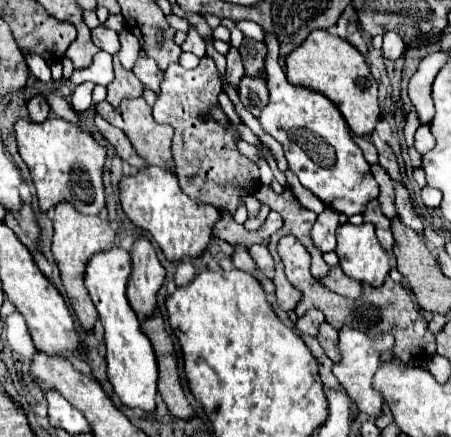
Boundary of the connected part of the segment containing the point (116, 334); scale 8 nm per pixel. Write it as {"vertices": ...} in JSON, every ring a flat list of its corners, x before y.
{"vertices":[[113,245,107,251,95,253,85,269,85,285,95,303,99,319,105,327,105,345,107,345,107,365,109,381,123,401,123,405,143,411,155,409,157,395,157,359,151,343,141,331,139,319,127,303,127,279,131,275,131,253]]}

